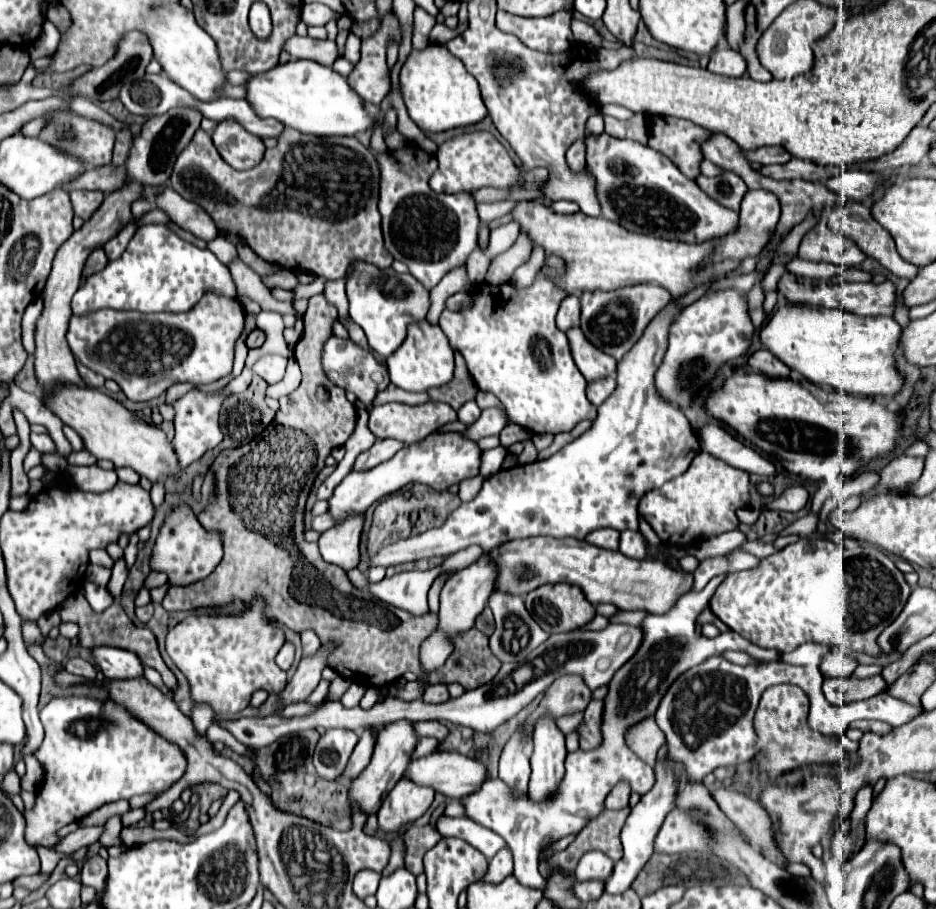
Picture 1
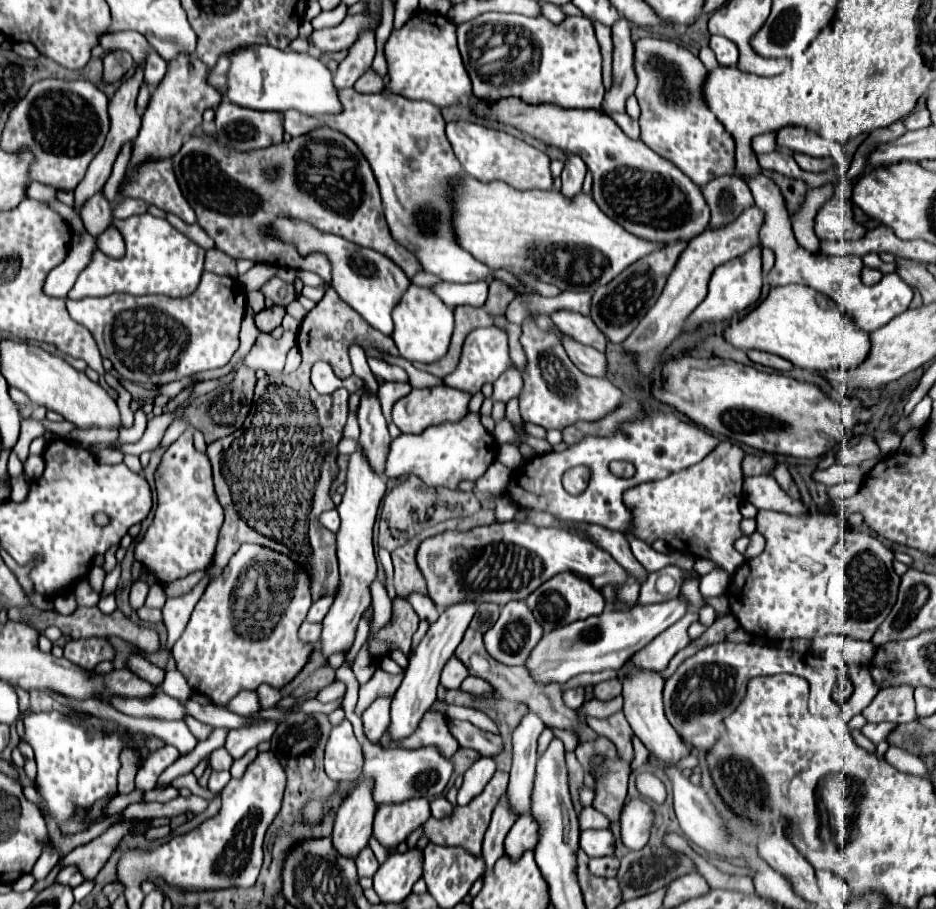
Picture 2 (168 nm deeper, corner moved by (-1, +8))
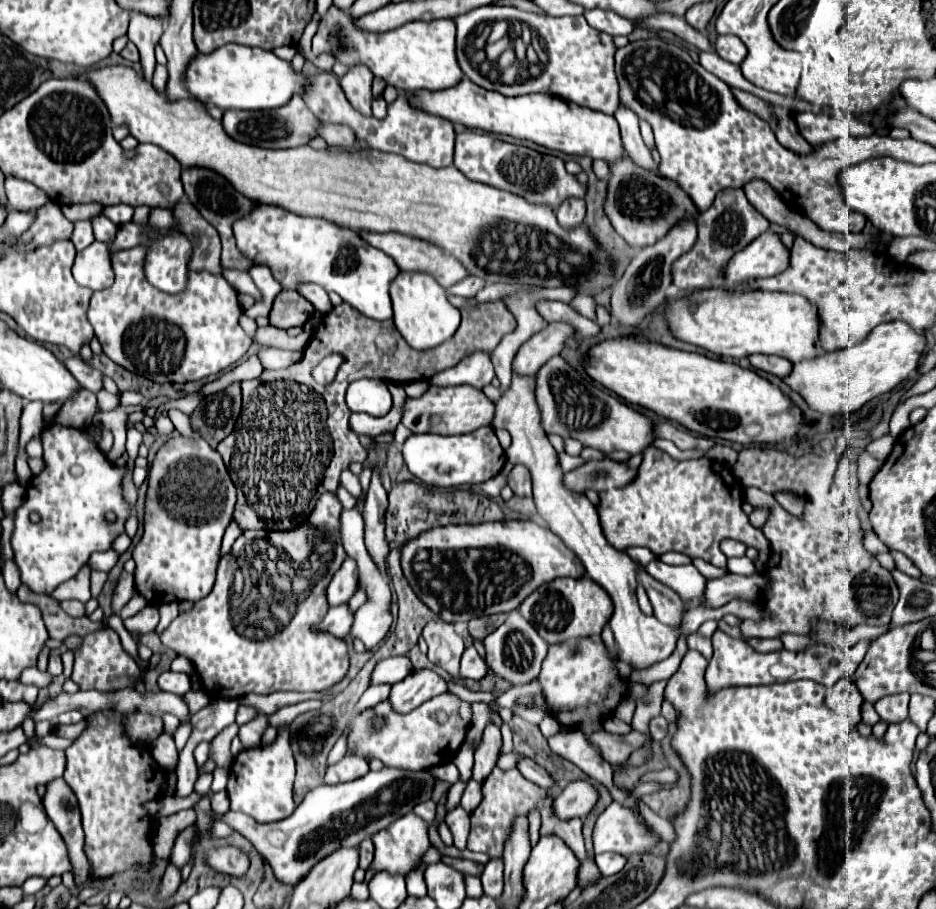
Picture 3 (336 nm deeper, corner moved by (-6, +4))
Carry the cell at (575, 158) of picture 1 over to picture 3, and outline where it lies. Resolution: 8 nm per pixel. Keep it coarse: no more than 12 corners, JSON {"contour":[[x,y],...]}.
{"contour":[[568,198],[556,210],[564,228],[578,226],[586,216],[584,198]]}

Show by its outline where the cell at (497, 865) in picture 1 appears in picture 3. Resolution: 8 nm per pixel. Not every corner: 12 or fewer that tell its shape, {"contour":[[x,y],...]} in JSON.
{"contour":[[572,782],[554,798],[558,820],[584,818],[598,794]]}

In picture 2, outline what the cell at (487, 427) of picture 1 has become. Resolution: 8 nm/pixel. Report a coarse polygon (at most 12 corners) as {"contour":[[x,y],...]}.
{"contour":[[511,366],[495,380],[493,400],[519,396],[523,376]]}

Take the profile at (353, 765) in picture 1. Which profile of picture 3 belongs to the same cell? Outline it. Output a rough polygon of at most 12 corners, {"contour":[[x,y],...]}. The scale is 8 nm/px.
{"contour":[[418,670],[392,686],[388,702],[406,714],[448,692],[436,672]]}

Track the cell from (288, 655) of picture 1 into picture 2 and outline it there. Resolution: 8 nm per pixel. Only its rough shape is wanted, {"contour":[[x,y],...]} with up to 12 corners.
{"contour":[[303,622],[299,636],[307,642],[321,640],[321,622]]}

